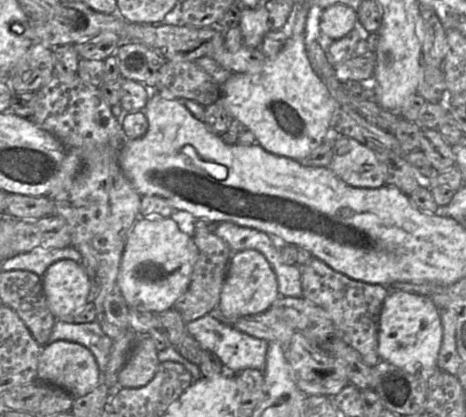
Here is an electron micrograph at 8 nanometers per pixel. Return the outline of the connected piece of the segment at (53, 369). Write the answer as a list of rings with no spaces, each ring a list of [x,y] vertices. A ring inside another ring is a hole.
[[[58,340],[42,347],[38,369],[38,381],[64,389],[74,398],[92,391],[102,380],[97,361],[92,352],[82,344]]]

